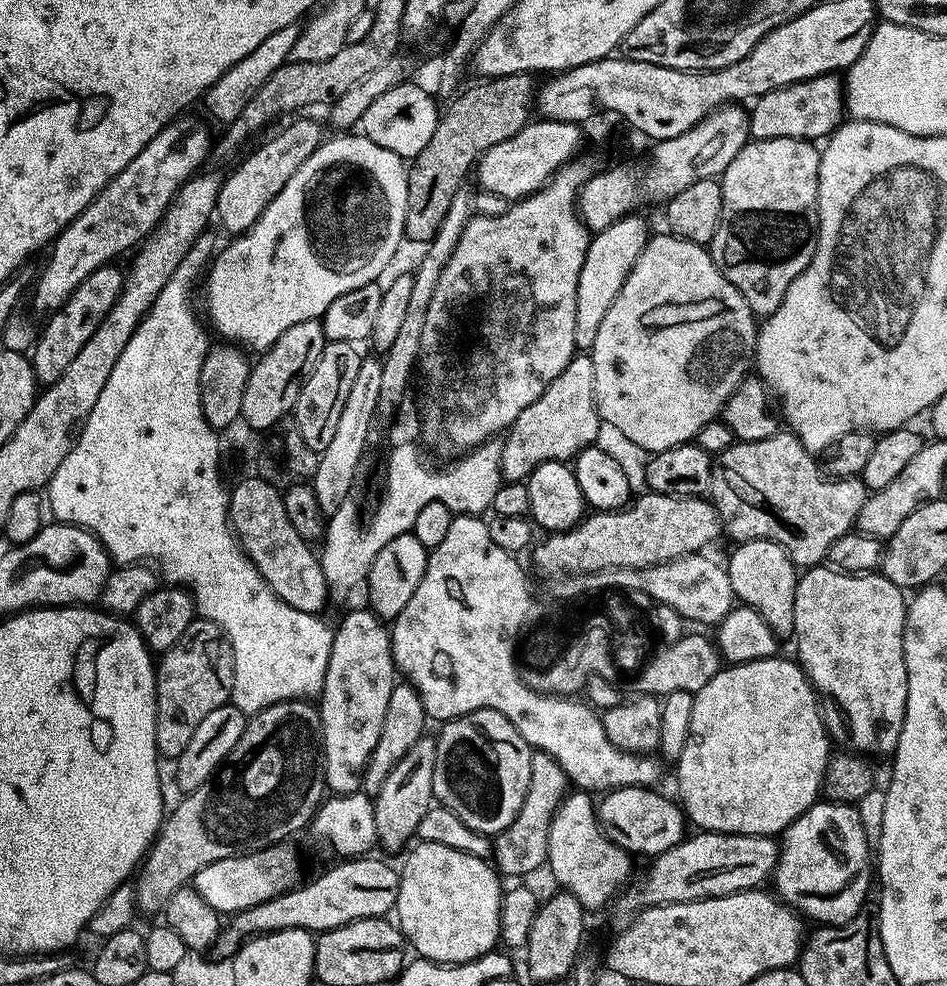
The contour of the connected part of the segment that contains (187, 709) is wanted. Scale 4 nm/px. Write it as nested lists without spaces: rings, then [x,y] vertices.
[[[193,619],[182,638],[159,657],[154,672],[154,748],[161,757],[179,758],[210,710],[229,703],[234,687],[232,643],[213,620]]]

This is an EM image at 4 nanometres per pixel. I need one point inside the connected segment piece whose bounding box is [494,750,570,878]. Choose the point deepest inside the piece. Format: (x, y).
(523, 847)

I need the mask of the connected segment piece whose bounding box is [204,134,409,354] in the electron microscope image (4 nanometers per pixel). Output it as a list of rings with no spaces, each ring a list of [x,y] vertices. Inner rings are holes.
[[[336,134],[333,140],[325,139],[321,142],[314,150],[314,154],[310,154],[306,162],[298,166],[294,178],[290,178],[290,182],[286,182],[286,186],[268,203],[264,213],[254,222],[254,226],[232,238],[229,244],[227,241],[212,257],[206,268],[208,285],[205,286],[204,292],[208,295],[208,312],[212,315],[212,324],[216,327],[220,338],[233,345],[243,346],[245,349],[253,348],[256,354],[263,354],[270,346],[274,346],[274,342],[278,342],[278,338],[282,338],[282,334],[286,334],[286,330],[290,330],[290,326],[298,326],[298,322],[323,317],[324,311],[330,306],[330,302],[334,302],[334,298],[350,290],[358,290],[358,286],[379,281],[381,279],[379,276],[387,270],[388,263],[395,258],[396,251],[400,248],[400,240],[405,239],[409,171],[405,157],[399,152],[391,152],[370,142],[363,134],[352,135],[356,134]],[[316,200],[325,200],[328,208],[316,208]]]

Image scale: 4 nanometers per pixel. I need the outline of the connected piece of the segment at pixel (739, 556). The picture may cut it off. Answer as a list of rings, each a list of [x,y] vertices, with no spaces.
[[[745,540],[735,545],[732,557],[726,560],[730,586],[741,605],[758,610],[777,637],[792,636],[794,630],[794,594],[798,569],[781,544],[772,540]]]

